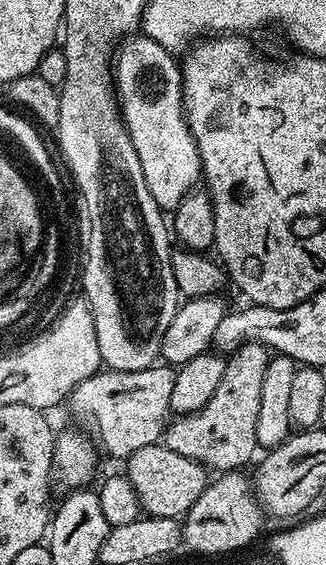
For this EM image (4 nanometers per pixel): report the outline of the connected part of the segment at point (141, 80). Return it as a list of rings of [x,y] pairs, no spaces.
[[[131,37],[117,52],[114,77],[122,120],[126,122],[132,137],[132,145],[136,145],[148,193],[152,193],[156,205],[163,212],[173,213],[202,179],[202,158],[182,104],[182,68],[179,60],[156,41]]]

